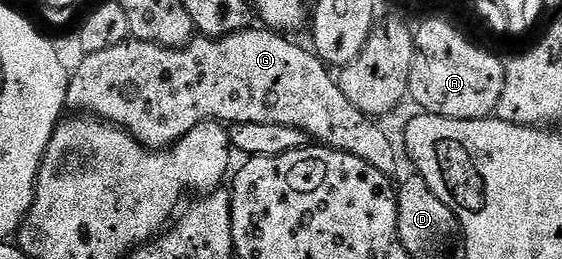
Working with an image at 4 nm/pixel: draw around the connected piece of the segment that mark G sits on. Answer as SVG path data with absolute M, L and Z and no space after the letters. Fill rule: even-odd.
M249 28L247 30L239 30L233 34L226 35L225 38L196 36L193 37L188 45L179 46L178 48L150 44L146 40L129 37L127 42L114 44L114 48L102 48L102 52L84 54L83 57L81 57L81 62L77 64L76 70L74 66L68 80L67 109L72 112L83 112L85 115L102 118L106 122L114 123L115 126L121 126L126 133L134 135L143 146L148 147L149 151L152 152L167 150L168 147L175 144L179 138L185 138L193 128L203 122L219 120L221 123L228 124L235 110L264 110L262 118L265 122L285 122L287 126L296 126L302 132L306 132L309 139L315 140L321 146L328 146L332 150L341 150L350 156L358 156L358 160L366 160L366 164L374 164L374 168L378 168L378 172L389 176L395 175L395 144L388 139L387 132L380 127L381 123L377 121L377 119L369 118L368 115L363 114L361 110L354 108L354 104L350 104L350 100L346 100L339 81L334 77L333 71L329 69L325 62L316 57L311 49L303 50L298 43L291 42L291 40L288 39L291 37L267 28L259 29L260 30Z

